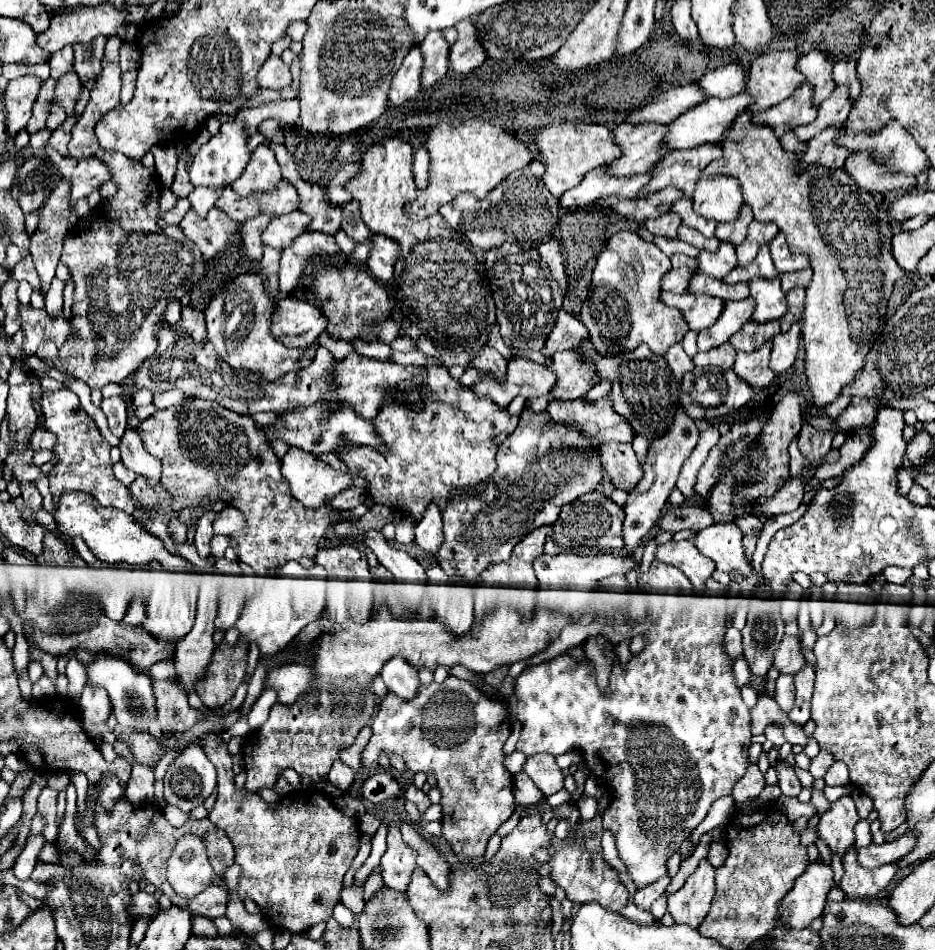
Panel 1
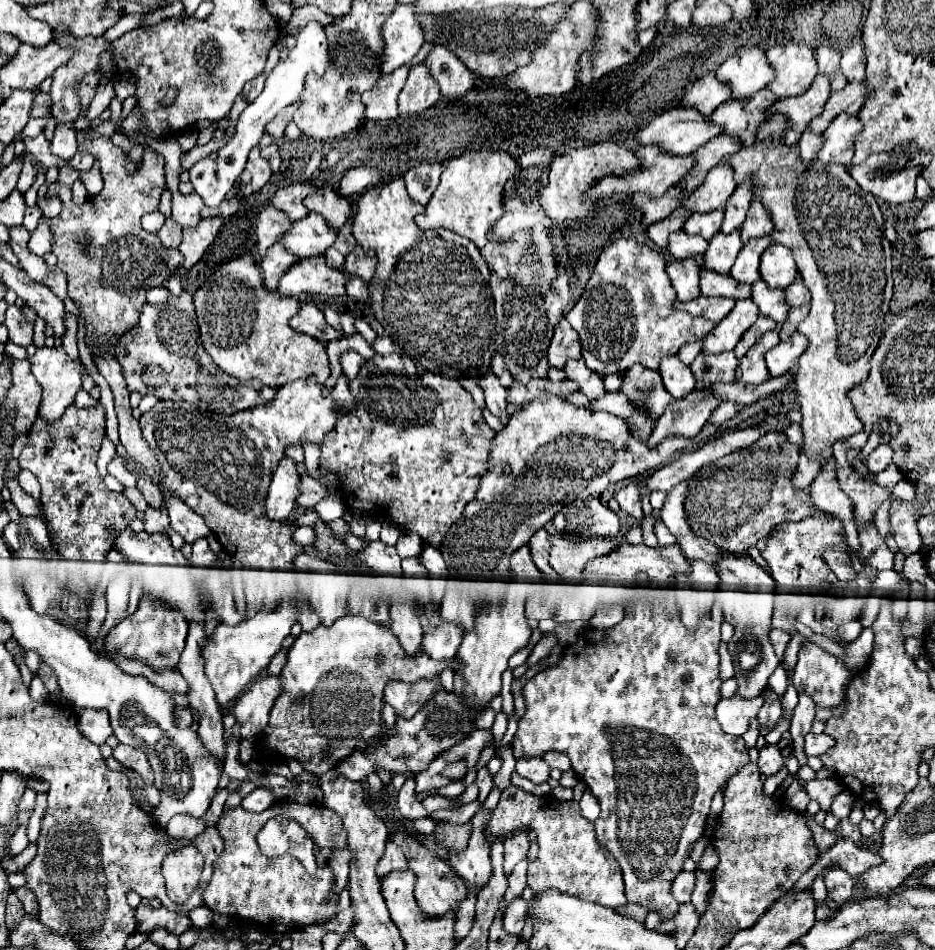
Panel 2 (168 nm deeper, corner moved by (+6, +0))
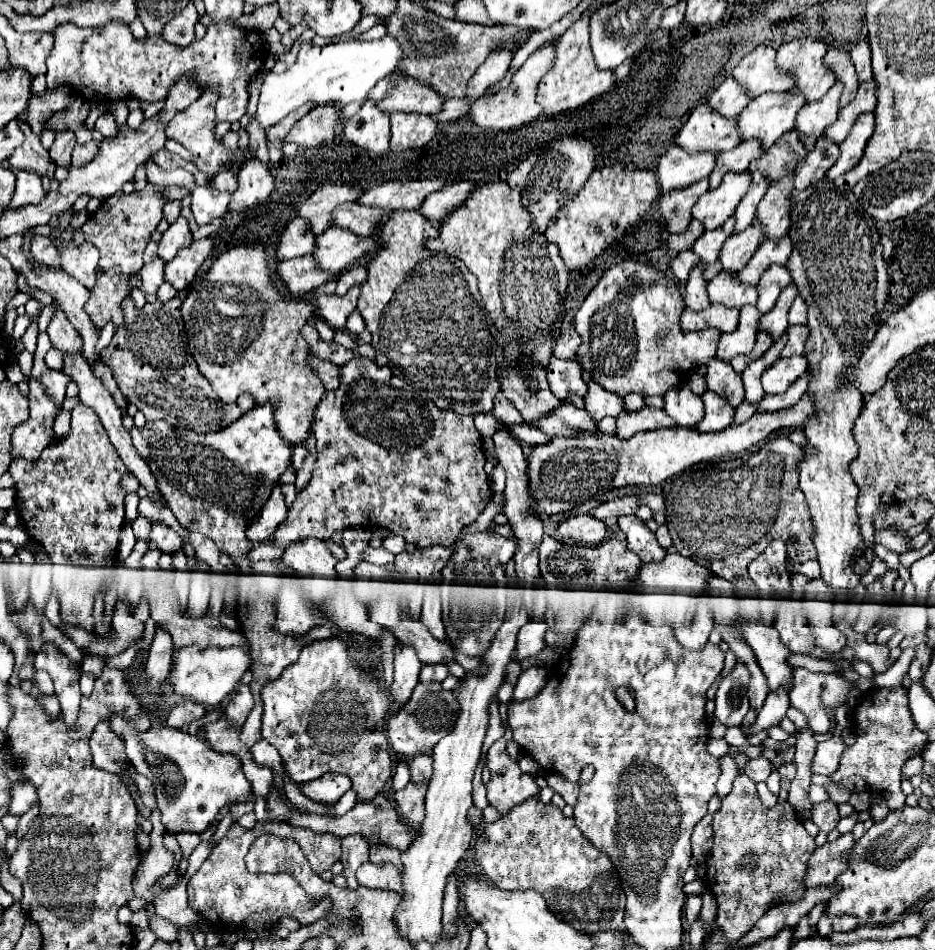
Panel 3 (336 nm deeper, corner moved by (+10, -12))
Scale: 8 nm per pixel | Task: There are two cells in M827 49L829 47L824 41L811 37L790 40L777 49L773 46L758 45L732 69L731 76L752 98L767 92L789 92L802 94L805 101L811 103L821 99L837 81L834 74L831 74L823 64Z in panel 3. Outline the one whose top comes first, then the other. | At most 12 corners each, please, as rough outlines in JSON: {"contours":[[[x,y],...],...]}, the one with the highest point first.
{"contours":[[[801,37],[777,48],[775,65],[807,103],[834,85],[829,47]],[[758,45],[732,69],[752,98],[786,93],[793,77],[777,70],[773,46]]]}

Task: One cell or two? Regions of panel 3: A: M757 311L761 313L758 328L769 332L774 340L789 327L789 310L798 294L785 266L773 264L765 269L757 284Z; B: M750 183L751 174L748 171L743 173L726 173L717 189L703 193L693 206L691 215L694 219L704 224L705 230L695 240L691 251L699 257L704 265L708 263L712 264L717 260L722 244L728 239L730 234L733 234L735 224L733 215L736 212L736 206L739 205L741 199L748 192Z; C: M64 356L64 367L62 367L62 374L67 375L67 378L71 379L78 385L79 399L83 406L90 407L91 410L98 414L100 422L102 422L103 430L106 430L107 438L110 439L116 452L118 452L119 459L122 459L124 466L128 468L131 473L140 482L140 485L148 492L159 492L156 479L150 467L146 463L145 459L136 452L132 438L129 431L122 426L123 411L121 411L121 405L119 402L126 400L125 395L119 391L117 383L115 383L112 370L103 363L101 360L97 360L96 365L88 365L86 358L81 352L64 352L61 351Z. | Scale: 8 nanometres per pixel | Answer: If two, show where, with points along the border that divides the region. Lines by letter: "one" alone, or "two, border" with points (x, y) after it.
A: two, border (792, 284), (790, 283), (777, 296), (771, 309), (761, 314)
B: two, border (732, 217), (729, 216), (717, 227), (705, 230)
C: two, border (94, 365), (92, 370), (103, 382), (112, 397), (118, 402)

